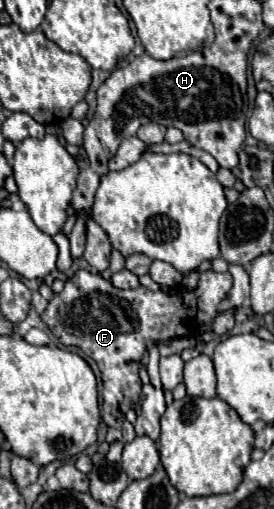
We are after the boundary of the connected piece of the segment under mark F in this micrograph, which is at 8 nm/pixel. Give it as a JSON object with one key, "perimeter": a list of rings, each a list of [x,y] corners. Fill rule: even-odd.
{"perimeter":[[[82,269],[76,271],[64,285],[64,291],[54,295],[54,299],[48,303],[48,309],[42,313],[44,323],[52,329],[52,333],[62,341],[62,345],[74,345],[82,349],[88,357],[92,357],[100,371],[102,371],[102,397],[104,397],[104,423],[108,427],[122,427],[124,415],[130,407],[138,403],[138,395],[142,389],[140,377],[138,377],[138,367],[140,359],[150,343],[150,339],[174,339],[174,337],[196,337],[202,325],[212,325],[212,331],[216,335],[226,335],[228,331],[234,329],[236,325],[236,309],[228,309],[224,313],[218,311],[218,305],[228,297],[232,289],[232,275],[230,273],[216,273],[216,271],[206,271],[200,273],[198,285],[192,289],[192,295],[186,297],[176,289],[170,289],[168,293],[158,289],[152,291],[148,287],[138,287],[138,289],[114,289],[110,283],[102,283],[100,275],[92,275],[90,271]]]}

